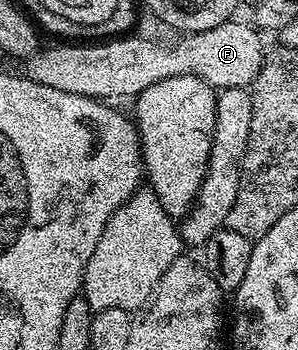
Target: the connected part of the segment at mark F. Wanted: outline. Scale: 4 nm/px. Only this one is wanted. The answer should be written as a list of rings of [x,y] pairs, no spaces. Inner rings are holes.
[[[232,19],[217,27],[209,27],[209,31],[179,35],[176,36],[176,41],[150,41],[147,37],[119,35],[114,39],[100,40],[98,43],[55,43],[59,45],[53,46],[52,49],[40,48],[26,58],[25,75],[30,81],[36,81],[45,87],[57,87],[57,91],[69,91],[73,95],[100,99],[115,99],[111,97],[134,99],[141,91],[145,91],[145,87],[186,73],[199,77],[216,91],[247,89],[255,82],[255,76],[261,71],[265,48],[263,49],[263,41],[259,38],[260,30],[254,24],[246,25],[239,20]]]

